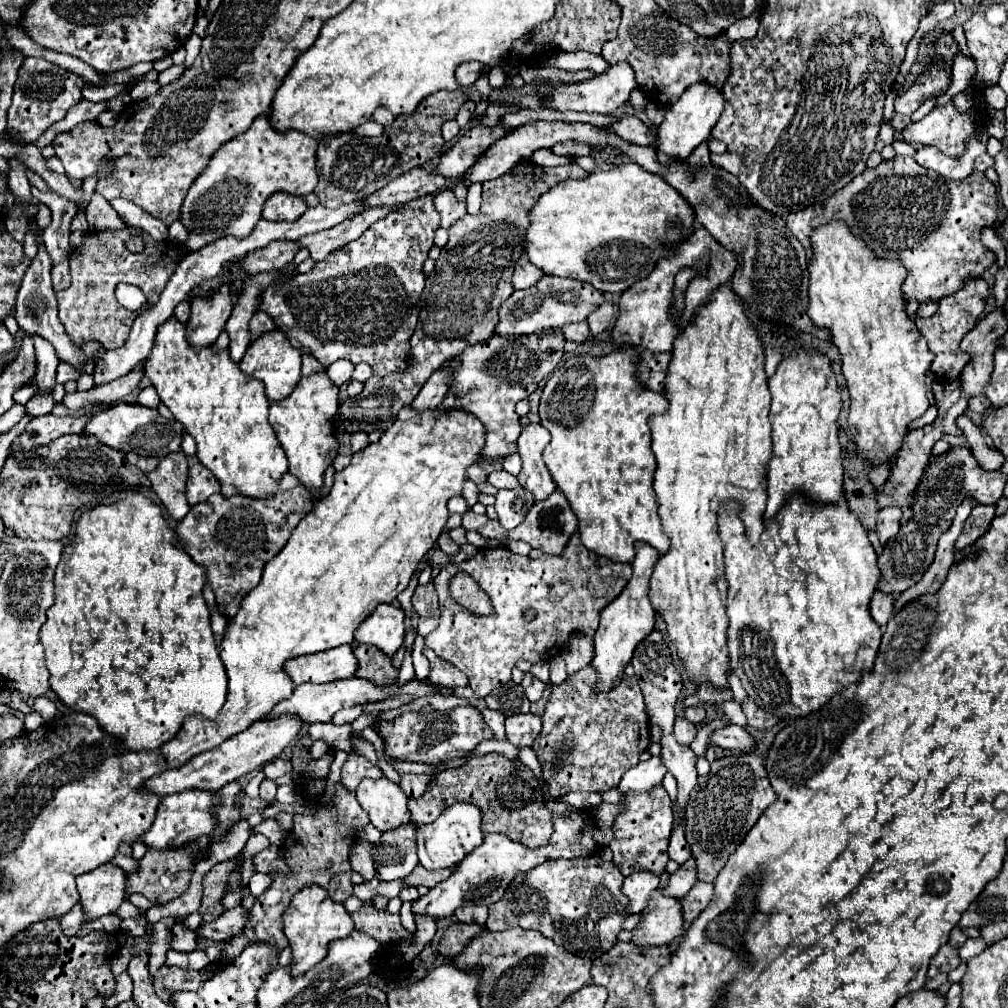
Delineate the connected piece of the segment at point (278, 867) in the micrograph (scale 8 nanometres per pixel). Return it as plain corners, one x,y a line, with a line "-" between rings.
269,847
257,855
251,857
253,865
255,865
255,871
259,873
271,873
271,871
285,871
285,861
283,861
283,855
279,851
279,847

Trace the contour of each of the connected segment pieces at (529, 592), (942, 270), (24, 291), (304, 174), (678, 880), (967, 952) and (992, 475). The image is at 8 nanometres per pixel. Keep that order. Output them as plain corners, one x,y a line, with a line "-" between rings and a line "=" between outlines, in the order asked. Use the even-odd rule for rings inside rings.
579,533
571,535
567,547
563,549
563,555
543,555
539,559
515,555
509,551
509,547
483,547
479,549
471,559
463,563
449,563
441,567
439,575
433,579
435,591
439,595
439,607
441,607
441,619
435,631
431,631
425,637
425,645
433,649
441,659
453,663
457,669
461,669
469,677
469,687
475,691
475,695
485,697
489,695
495,687
501,687
511,679
511,669
519,661
547,661
555,655
559,655
563,643
575,633
583,631
583,635
595,635
597,625
599,625
599,613
623,591
627,581
631,579
631,565
629,563
615,563
611,559
603,559
601,555
593,555
583,547
-
459,569
467,571
491,597
495,613
489,617
479,617
473,613
467,613
463,607
459,607
449,591
449,579
455,575
-
531,609
535,611
535,619
527,621
525,611
=
895,155
889,161
881,161
875,169
865,169
843,189
829,199
809,205
797,213
787,215
787,229
799,239
799,243
811,253
811,231
829,221
845,221
853,233
857,233
881,259
899,259
907,269
903,283
905,301
939,301
963,287
963,281
971,275
979,277
995,261
995,255
981,245
981,229
991,227
997,221
997,187
983,175
971,173
967,179
949,181
939,173
917,165
913,157
=
43,245
39,247
37,257
31,261
29,269
23,275
19,295
17,295
17,303
15,303
15,319
17,319
19,327
25,329
27,333
37,333
37,335
45,337
47,341
51,341
57,355
61,357
61,361
73,365
81,373
87,373
87,375
95,373
95,361
87,359
87,357
81,357
81,361
79,361
79,347
75,347
75,343
71,343
71,337
67,335
63,323
59,323
57,299
55,299
55,291
53,291
53,285
51,285
51,259
49,259
=
269,113
257,117
245,133
227,141
219,151
215,151
209,165
193,181
193,185
185,197
185,203
181,207
181,223
191,233
185,245
191,251
195,251
225,235
247,237
251,233
251,229
257,225
257,221
261,219
263,205
271,193
287,191
291,195
301,195
301,197
311,193
317,187
317,171
315,171
317,143
319,143
319,139
311,139
311,135
299,135
299,131
285,131
285,133
275,131
275,127
271,127
=
689,859
685,865
681,865
681,869
677,873
671,875
669,879
669,887
663,891
669,897
683,897
691,891
691,887
697,883
697,875
695,875
695,859
=
981,937
969,938
963,946
958,950
959,956
962,961
962,966
967,963
967,961
983,952
987,947
985,941
=
951,447
951,451
933,457
919,481
919,497
915,501
911,519
899,529
893,541
889,539
885,543
883,555
879,557
879,569
883,571
879,589
885,593
901,593
915,585
931,565
931,559
935,557
935,543
939,541
939,535
951,527
955,509
961,499
965,495
977,495
973,491
981,491
983,505
997,503
1003,495
1005,481
1007,477
1001,471
983,471
967,447

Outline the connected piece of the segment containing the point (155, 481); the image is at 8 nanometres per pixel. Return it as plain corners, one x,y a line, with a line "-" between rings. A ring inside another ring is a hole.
183,451
165,455
159,459
159,465
155,471
149,471
147,477
159,495
161,503
169,509
173,519
183,519
191,505
185,499
185,485
187,485
187,457

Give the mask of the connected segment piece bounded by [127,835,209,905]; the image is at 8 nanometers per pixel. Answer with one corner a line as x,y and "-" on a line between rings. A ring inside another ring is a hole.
203,835
195,839
195,843
187,843
187,847
179,847
179,849
163,849
163,851
149,849
139,861
139,873
133,873
127,877
127,895
135,891
143,893
153,905
165,905
171,899
183,895
195,873
195,859
191,859
191,851
199,851
199,847
207,843
207,839
209,837

